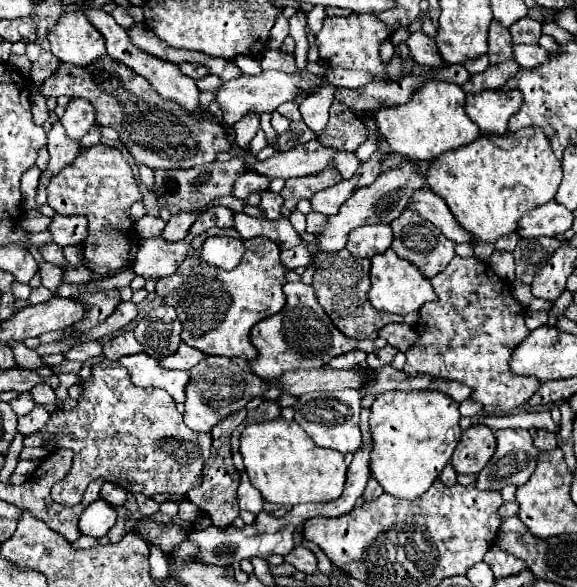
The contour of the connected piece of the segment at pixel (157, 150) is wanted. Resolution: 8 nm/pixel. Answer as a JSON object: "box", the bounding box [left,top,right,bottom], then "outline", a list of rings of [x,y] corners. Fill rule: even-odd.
{"box":[40,58,228,170],"outline":[[[98,58],[88,66],[60,64],[50,78],[40,84],[44,96],[68,96],[86,98],[96,110],[96,122],[100,126],[112,126],[120,134],[120,142],[128,148],[134,160],[148,164],[152,170],[158,168],[194,168],[206,162],[214,162],[220,152],[228,152],[224,128],[204,120],[192,120],[190,114],[176,106],[172,100],[160,98],[152,86],[128,66],[108,58]]]}

